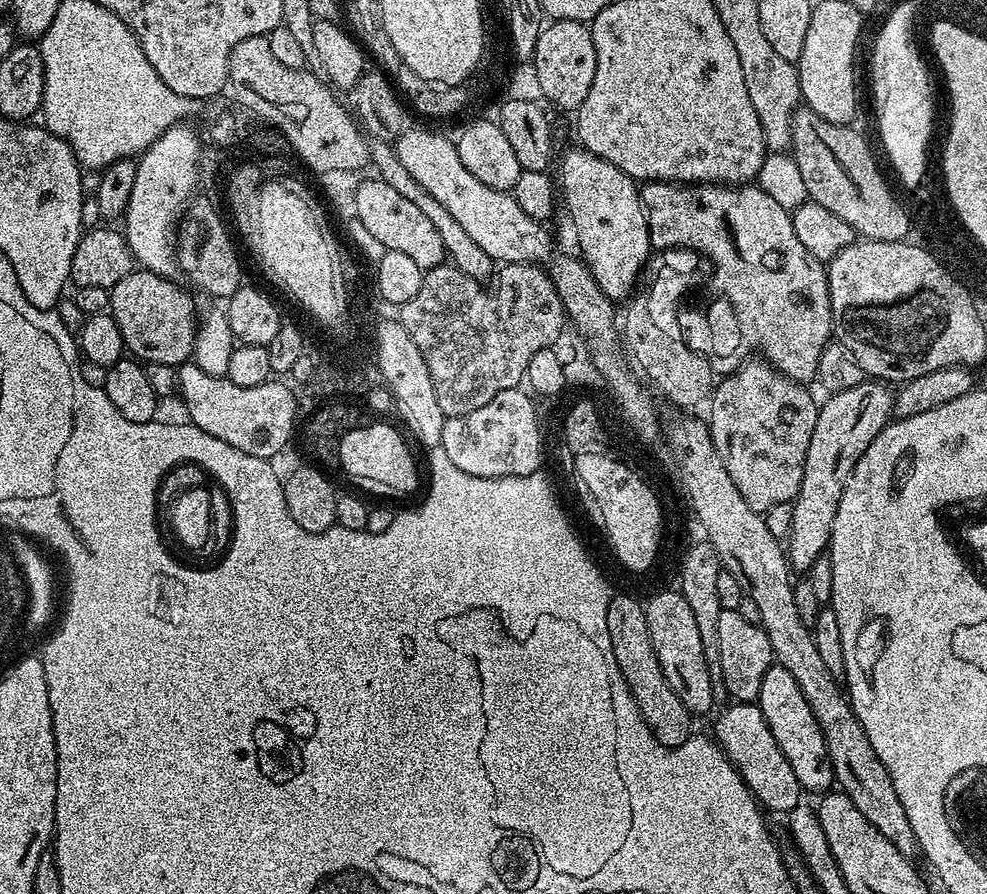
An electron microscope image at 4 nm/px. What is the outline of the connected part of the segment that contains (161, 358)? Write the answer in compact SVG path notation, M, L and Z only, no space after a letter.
M134 270L110 289L108 308L114 322L118 322L118 330L122 330L125 349L137 361L179 366L192 360L198 311L176 282L153 272Z

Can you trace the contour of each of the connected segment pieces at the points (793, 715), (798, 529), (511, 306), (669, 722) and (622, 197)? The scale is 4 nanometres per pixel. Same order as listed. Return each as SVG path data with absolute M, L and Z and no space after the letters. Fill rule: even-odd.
M773 663L772 667L766 670L758 703L766 718L766 726L770 726L774 742L782 746L782 754L794 769L794 778L798 778L801 789L805 793L816 792L815 794L829 791L836 775L832 769L830 754L826 750L826 738L818 726L818 718L814 718L814 710L810 710L798 682L794 682L794 677L790 670L786 670L786 666Z
M865 382L858 386L850 386L850 390L831 393L827 399L825 404L823 401L819 405L820 413L818 422L814 422L810 450L806 450L802 486L791 503L792 525L788 531L786 555L791 571L796 574L807 573L817 558L825 555L832 538L834 514L838 514L842 490L858 458L862 458L870 442L874 442L877 434L888 427L894 416L894 392L884 382Z
M451 263L439 264L425 271L418 294L414 294L410 302L399 305L398 312L400 325L410 334L414 346L422 350L422 358L426 358L426 370L430 370L430 382L434 382L434 394L438 394L438 406L442 406L445 418L470 414L470 410L486 406L494 394L521 387L528 374L530 358L534 358L538 350L553 347L564 332L564 324L566 328L558 290L554 290L554 282L538 264L503 265L487 286Z
M613 595L610 606L606 610L606 630L610 630L610 646L614 646L614 658L618 661L618 670L622 670L622 678L626 678L630 694L654 738L667 748L682 746L693 736L693 713L682 706L682 698L674 694L670 682L666 682L666 674L662 674L662 666L658 662L658 654L654 650L654 642L650 642L650 626L646 626L644 604L632 596Z
M583 146L575 147L560 160L558 188L562 193L562 204L568 207L568 216L576 227L579 255L592 271L592 277L598 282L602 294L606 294L613 302L624 302L633 295L637 287L636 279L648 260L648 252L653 251L652 239L648 236L648 220L644 217L644 203L640 201L640 188L637 181L618 170L618 166L606 162L606 158L598 158L598 154L587 152Z

